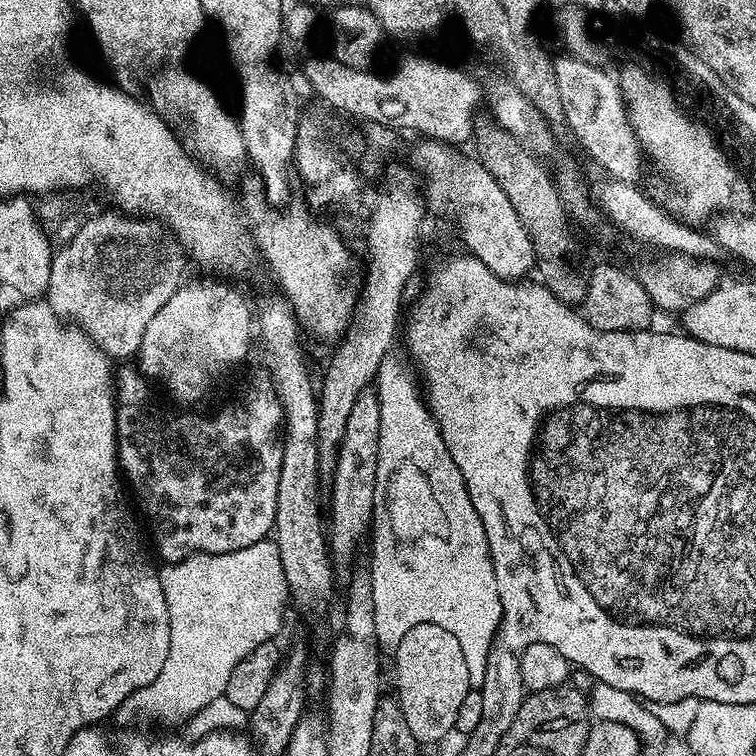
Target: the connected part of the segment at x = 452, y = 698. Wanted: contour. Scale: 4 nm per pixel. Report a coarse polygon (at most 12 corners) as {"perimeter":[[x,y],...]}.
{"perimeter":[[424,620],[394,645],[396,692],[420,746],[456,727],[470,691],[450,630]]}

